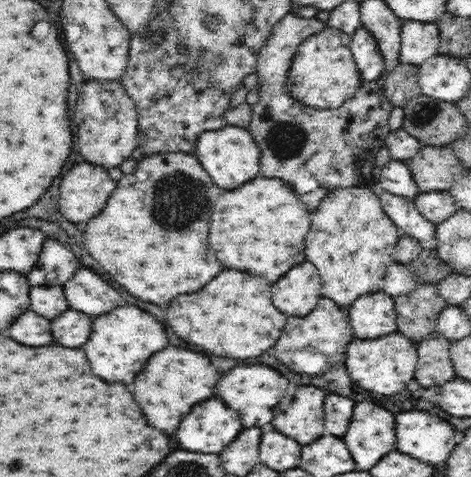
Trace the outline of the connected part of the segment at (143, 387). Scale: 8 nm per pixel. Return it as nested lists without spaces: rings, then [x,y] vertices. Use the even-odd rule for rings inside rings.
[[[170,344],[164,350],[150,356],[144,370],[140,370],[138,378],[134,380],[134,398],[154,428],[172,434],[194,404],[214,396],[216,382],[218,370],[210,364],[208,358],[204,358],[198,352],[176,348]]]

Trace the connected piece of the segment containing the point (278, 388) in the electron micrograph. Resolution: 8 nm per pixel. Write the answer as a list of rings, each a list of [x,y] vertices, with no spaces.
[[[266,364],[236,366],[218,382],[222,400],[226,402],[226,406],[234,408],[240,414],[242,424],[246,428],[262,426],[262,424],[266,424],[266,422],[270,422],[274,418],[274,410],[280,404],[280,400],[284,398],[286,386],[288,386],[288,380],[278,370],[274,370],[274,368],[266,366]]]

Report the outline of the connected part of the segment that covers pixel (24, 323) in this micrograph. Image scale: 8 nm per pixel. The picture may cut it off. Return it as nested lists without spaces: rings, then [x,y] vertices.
[[[26,310],[12,326],[10,336],[26,346],[46,346],[50,342],[50,320],[38,316],[33,310]]]

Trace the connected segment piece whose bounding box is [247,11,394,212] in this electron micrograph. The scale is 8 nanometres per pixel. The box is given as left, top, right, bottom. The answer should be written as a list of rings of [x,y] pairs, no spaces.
[[[297,11],[285,14],[274,25],[258,54],[255,74],[261,89],[258,102],[251,106],[251,123],[247,128],[262,150],[262,174],[286,180],[308,212],[314,212],[330,190],[371,186],[375,182],[373,164],[391,133],[388,117],[394,109],[384,94],[388,72],[382,72],[372,82],[363,82],[341,108],[314,110],[288,94],[284,86],[296,48],[309,36],[322,32],[325,25],[317,17],[304,18]]]

